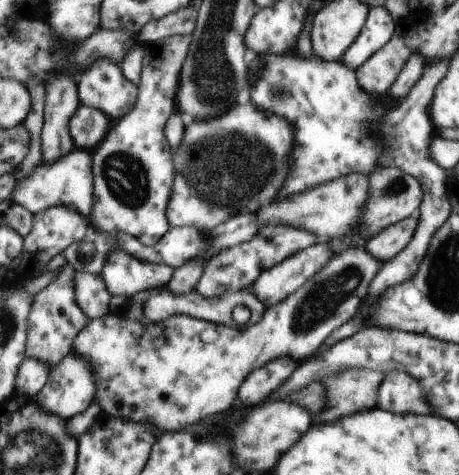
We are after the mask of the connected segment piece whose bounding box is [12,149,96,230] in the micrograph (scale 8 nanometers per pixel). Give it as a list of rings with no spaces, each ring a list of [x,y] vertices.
[[[74,149],[68,156],[63,156],[55,163],[40,164],[26,179],[17,182],[12,200],[21,204],[24,213],[27,214],[36,214],[60,205],[72,207],[74,211],[88,220],[90,230],[96,230],[92,228],[89,220],[95,200],[95,182],[92,180],[92,156],[90,154],[92,153],[88,150]]]

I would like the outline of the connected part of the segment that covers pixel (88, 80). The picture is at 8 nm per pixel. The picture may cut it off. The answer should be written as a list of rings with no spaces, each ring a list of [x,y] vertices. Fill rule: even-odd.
[[[108,59],[97,60],[83,72],[78,95],[81,104],[108,112],[114,120],[134,109],[139,98],[138,88]]]

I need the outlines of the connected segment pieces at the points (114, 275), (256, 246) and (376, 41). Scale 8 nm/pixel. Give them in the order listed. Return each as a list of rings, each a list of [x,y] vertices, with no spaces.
[[[116,245],[110,249],[101,275],[112,296],[132,297],[146,290],[164,288],[174,278],[174,272],[167,264],[140,260]]]
[[[284,225],[260,226],[255,237],[248,242],[224,249],[220,251],[220,254],[206,261],[206,266],[204,266],[202,276],[194,291],[198,291],[199,295],[209,297],[224,295],[228,290],[234,292],[241,291],[243,288],[250,288],[262,271],[267,271],[275,264],[280,264],[284,259],[315,245],[317,242],[316,235],[303,230]]]
[[[385,6],[369,7],[366,24],[356,40],[347,48],[341,60],[355,71],[366,62],[379,48],[382,48],[397,31],[397,24]]]

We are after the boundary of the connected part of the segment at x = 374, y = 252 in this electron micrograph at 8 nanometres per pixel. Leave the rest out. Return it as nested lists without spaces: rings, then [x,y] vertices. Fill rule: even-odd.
[[[414,218],[402,220],[368,239],[364,247],[372,257],[384,264],[384,260],[394,258],[412,240],[414,230],[416,230]]]

